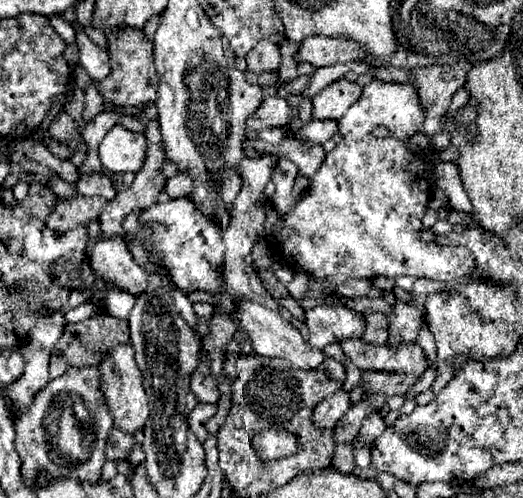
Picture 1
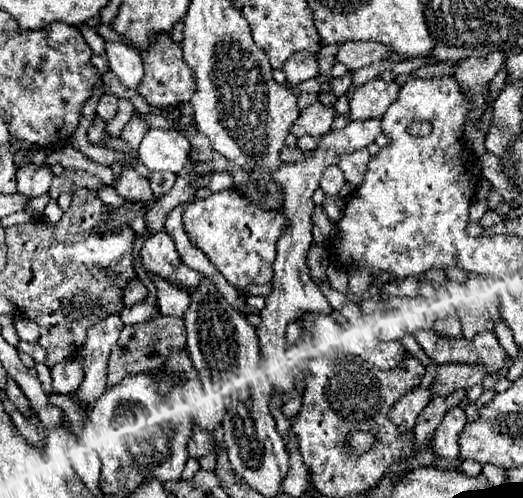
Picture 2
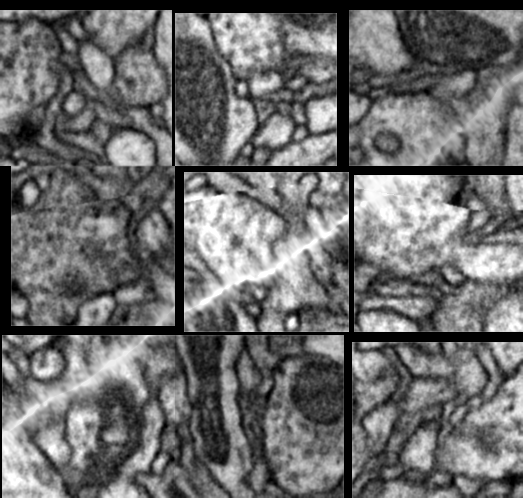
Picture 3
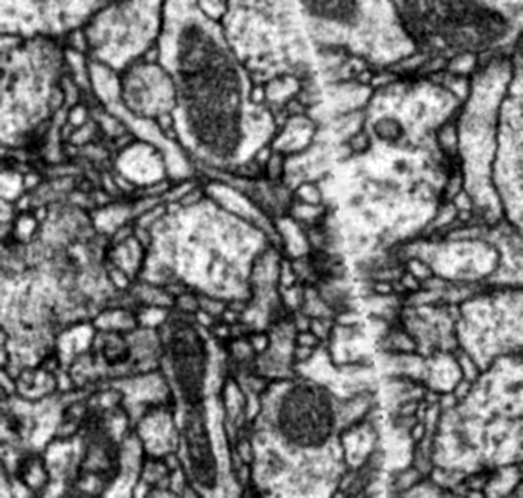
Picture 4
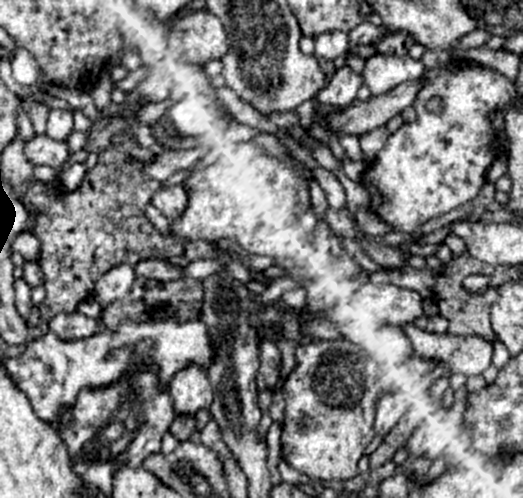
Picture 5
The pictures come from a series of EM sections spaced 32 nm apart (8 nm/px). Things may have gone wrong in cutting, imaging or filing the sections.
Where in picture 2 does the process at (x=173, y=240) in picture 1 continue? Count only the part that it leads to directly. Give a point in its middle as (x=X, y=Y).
(x=241, y=240)

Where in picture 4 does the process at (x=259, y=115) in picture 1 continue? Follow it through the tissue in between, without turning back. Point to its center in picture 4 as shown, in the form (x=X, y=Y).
(x=294, y=138)

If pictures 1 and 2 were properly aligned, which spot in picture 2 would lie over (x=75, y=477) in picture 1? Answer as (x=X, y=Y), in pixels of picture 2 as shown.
(x=159, y=474)

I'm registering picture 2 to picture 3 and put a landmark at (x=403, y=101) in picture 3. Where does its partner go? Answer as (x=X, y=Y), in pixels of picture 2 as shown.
(x=431, y=86)

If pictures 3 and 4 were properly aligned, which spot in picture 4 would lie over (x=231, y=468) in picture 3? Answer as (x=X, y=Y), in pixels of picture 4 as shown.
(x=220, y=493)

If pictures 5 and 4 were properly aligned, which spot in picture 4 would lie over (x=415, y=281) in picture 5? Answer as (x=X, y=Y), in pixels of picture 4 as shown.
(x=376, y=306)

